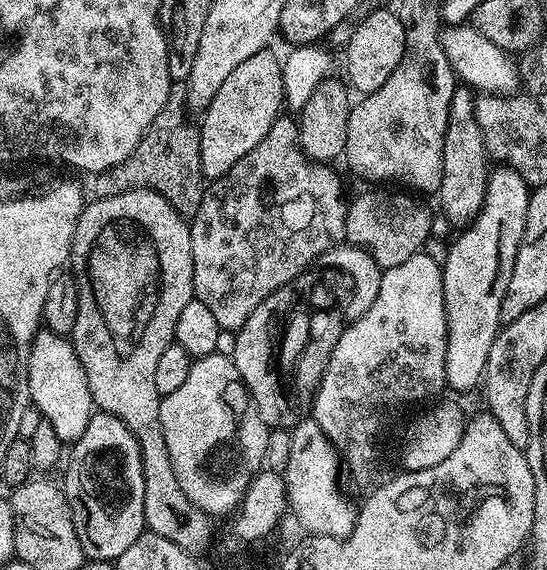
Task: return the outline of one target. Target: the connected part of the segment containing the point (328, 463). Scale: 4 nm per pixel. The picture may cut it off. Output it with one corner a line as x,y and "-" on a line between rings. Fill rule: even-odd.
312,419
298,421
293,426
289,438
291,455
287,459
283,476
285,496
291,513
297,516
297,521
305,528
306,534
334,539
349,537
357,521
357,509
351,502
344,501
340,491
337,490
339,458
336,449

